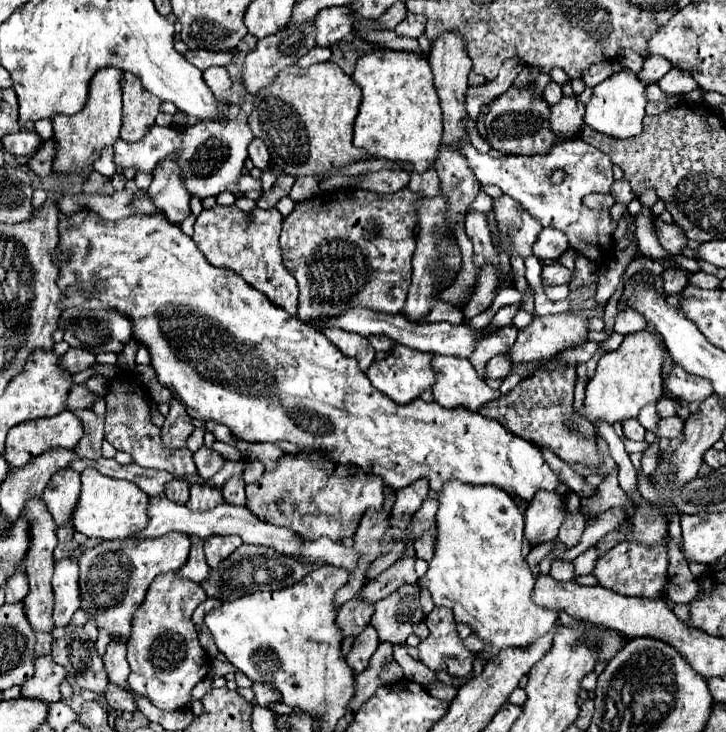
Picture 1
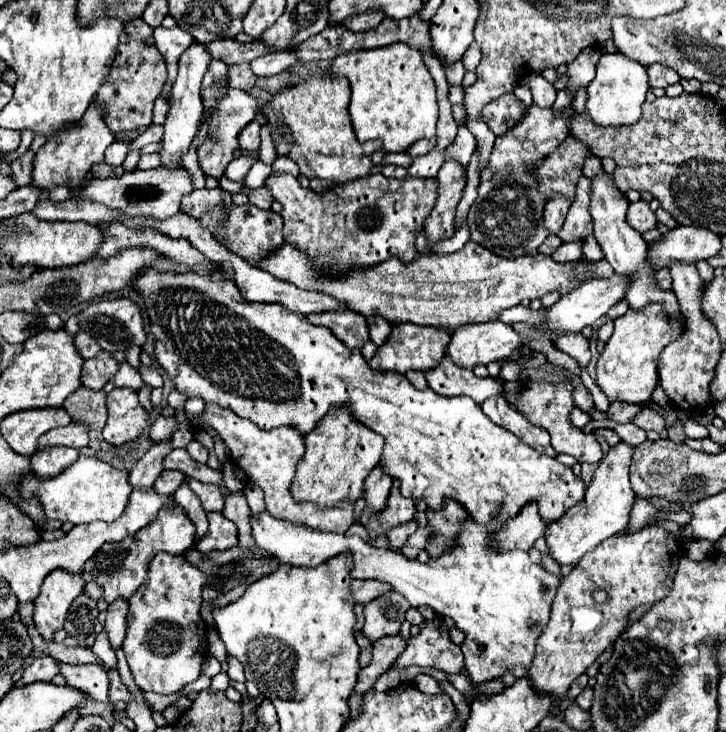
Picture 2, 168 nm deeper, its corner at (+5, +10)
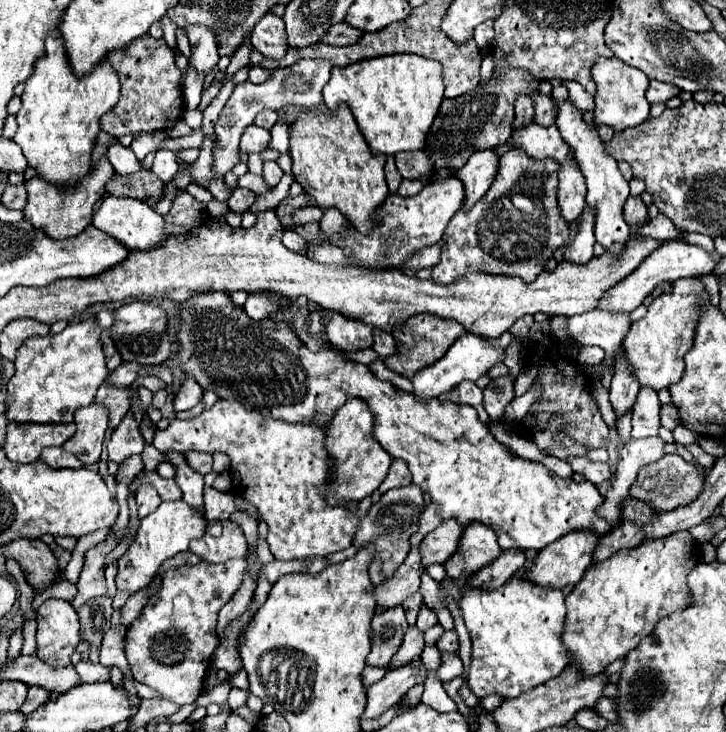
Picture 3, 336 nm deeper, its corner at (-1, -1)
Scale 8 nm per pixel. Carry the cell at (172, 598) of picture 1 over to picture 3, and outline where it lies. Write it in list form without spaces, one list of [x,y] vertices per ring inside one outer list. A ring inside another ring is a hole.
[[[231,559],[221,565],[203,561],[195,567],[171,567],[163,573],[161,591],[149,599],[141,617],[127,629],[125,655],[135,681],[177,705],[193,703],[203,693],[205,675],[219,645],[215,633],[217,613],[231,599],[231,593],[239,589],[243,569],[245,559]]]

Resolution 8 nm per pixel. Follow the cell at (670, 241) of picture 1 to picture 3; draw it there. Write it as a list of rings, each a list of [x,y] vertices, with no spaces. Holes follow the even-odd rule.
[[[629,197],[623,215],[625,215],[627,225],[631,225],[631,227],[643,227],[647,223],[647,219],[649,219],[647,207],[641,201],[641,197]]]

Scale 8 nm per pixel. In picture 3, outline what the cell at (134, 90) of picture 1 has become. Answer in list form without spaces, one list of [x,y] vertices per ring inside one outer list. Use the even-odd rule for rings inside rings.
[[[139,37],[127,47],[111,51],[107,57],[119,73],[121,99],[101,117],[101,129],[113,137],[123,137],[127,133],[139,131],[171,129],[183,111],[183,97],[179,87],[181,71],[175,65],[175,55],[143,51],[143,37]]]

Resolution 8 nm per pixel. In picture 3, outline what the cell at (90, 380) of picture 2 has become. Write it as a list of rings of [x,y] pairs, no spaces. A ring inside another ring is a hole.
[[[121,363],[107,379],[105,383],[113,383],[113,385],[119,385],[119,387],[129,387],[135,379],[137,379],[137,369],[139,365],[137,363]]]

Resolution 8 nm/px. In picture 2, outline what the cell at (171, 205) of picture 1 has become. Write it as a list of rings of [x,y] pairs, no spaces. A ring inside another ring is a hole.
[[[193,40],[191,46],[181,54],[179,58],[179,74],[177,74],[177,80],[173,84],[173,96],[169,100],[171,104],[171,110],[167,114],[167,120],[165,120],[165,134],[163,134],[163,150],[159,152],[161,156],[161,164],[167,166],[167,168],[181,168],[179,166],[179,158],[181,154],[187,152],[189,144],[193,142],[193,136],[199,128],[199,120],[203,116],[203,104],[201,104],[201,80],[203,80],[203,74],[207,72],[209,68],[209,62],[211,62],[211,56],[209,56],[209,50],[205,48],[205,44]]]

